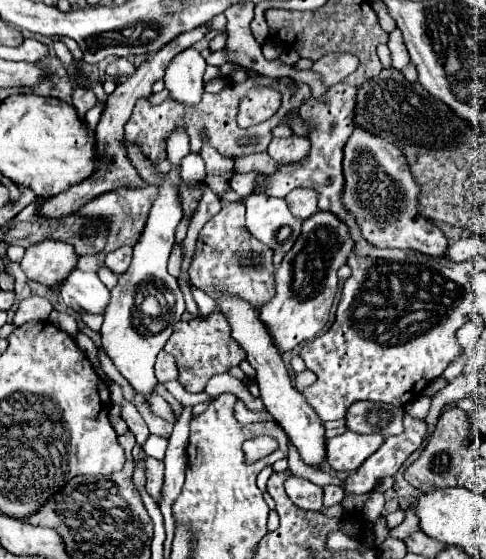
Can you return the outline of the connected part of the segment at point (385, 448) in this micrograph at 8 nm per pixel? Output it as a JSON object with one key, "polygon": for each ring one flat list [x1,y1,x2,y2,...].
{"polygon":[[404,415,404,433,388,437,384,445,362,463,362,469,356,469,345,480,345,496,364,495,376,487,384,477,392,477,406,457,420,447,426,437,426,423,416,421]]}

